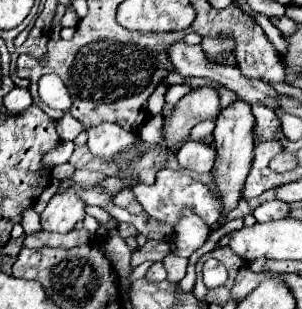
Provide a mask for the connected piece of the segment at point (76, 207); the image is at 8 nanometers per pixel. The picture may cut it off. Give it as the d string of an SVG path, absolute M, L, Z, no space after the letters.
M71 186L69 190L55 194L47 208L41 214L41 228L47 232L65 234L75 228L77 222L85 218L85 202L77 196L79 186Z

